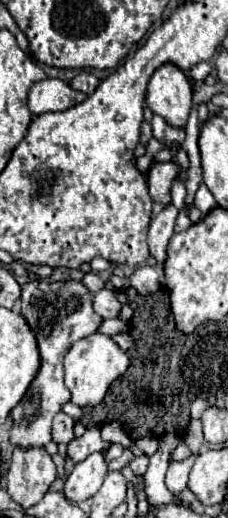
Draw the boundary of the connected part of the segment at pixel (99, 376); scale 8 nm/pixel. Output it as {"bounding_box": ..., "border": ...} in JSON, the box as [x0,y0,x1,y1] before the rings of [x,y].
{"bounding_box":[65,332,129,406],"border":[[[101,332],[83,338],[71,346],[65,356],[65,386],[71,390],[71,402],[79,406],[95,406],[107,394],[107,388],[113,380],[117,380],[129,366],[129,356],[123,352],[111,336]]]}

